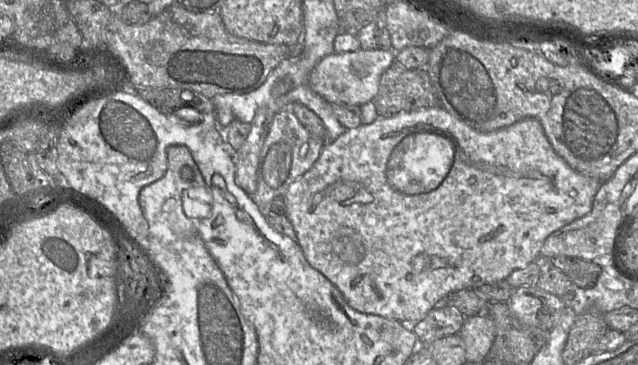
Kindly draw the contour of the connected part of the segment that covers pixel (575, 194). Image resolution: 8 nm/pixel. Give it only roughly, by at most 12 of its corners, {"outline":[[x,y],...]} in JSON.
{"outline":[[441,105],[326,142],[308,263],[409,325],[591,211],[537,118]]}

